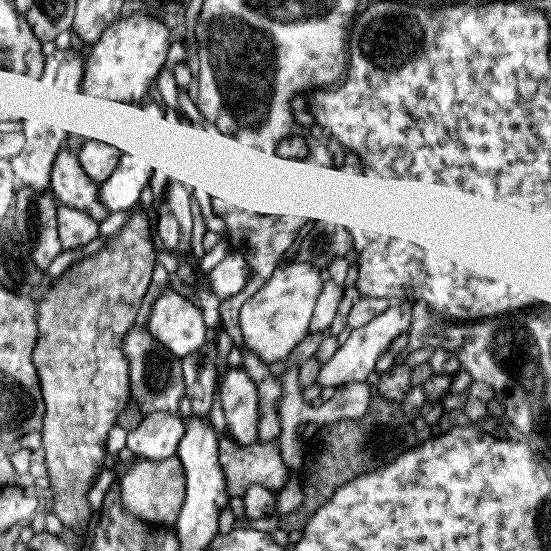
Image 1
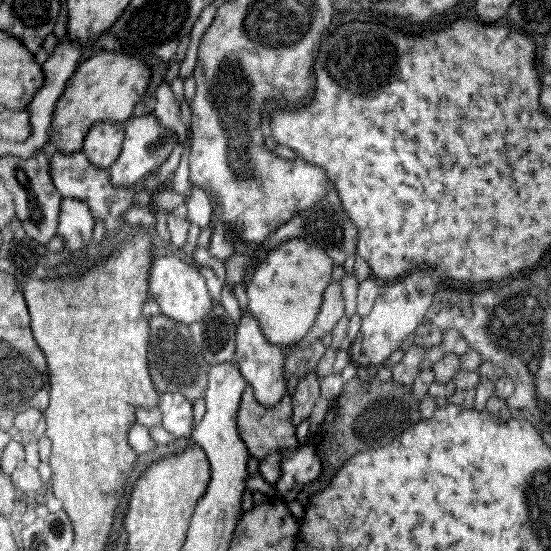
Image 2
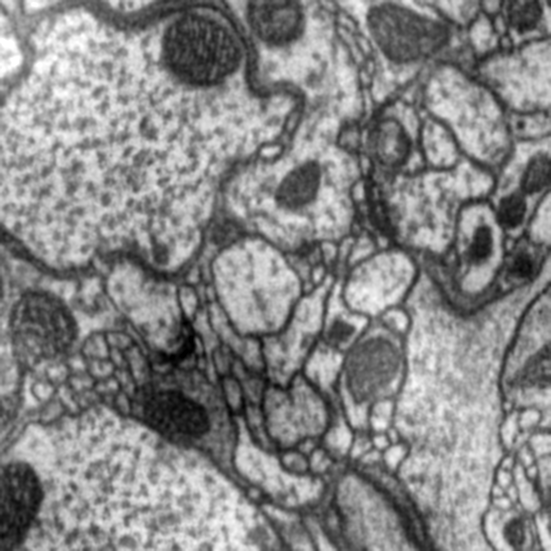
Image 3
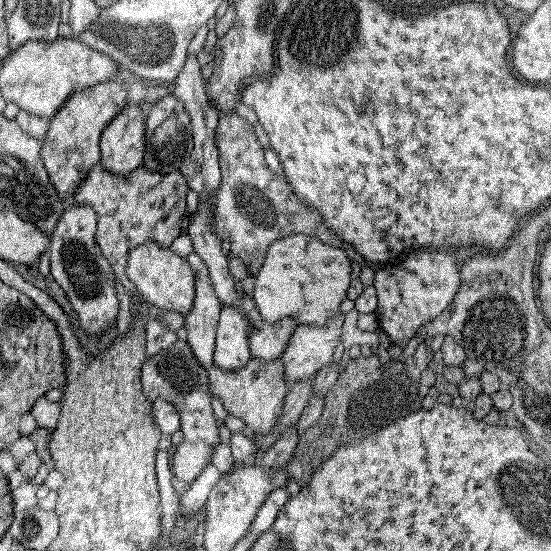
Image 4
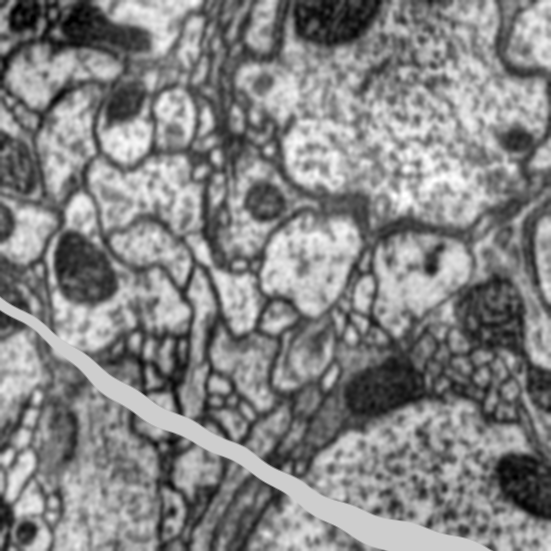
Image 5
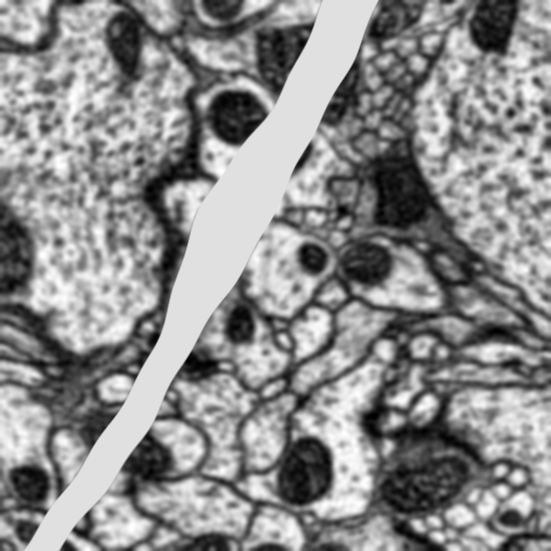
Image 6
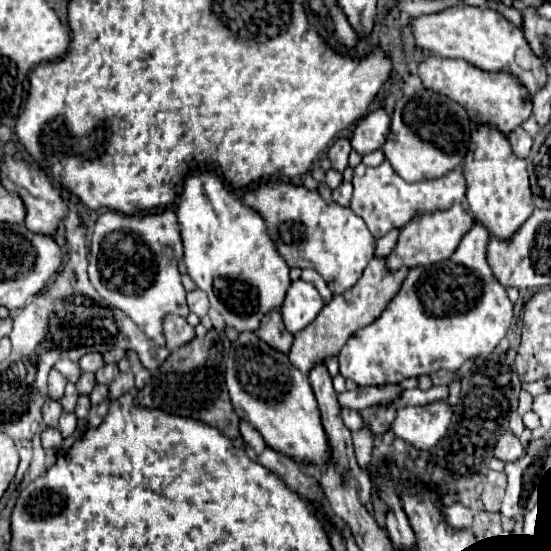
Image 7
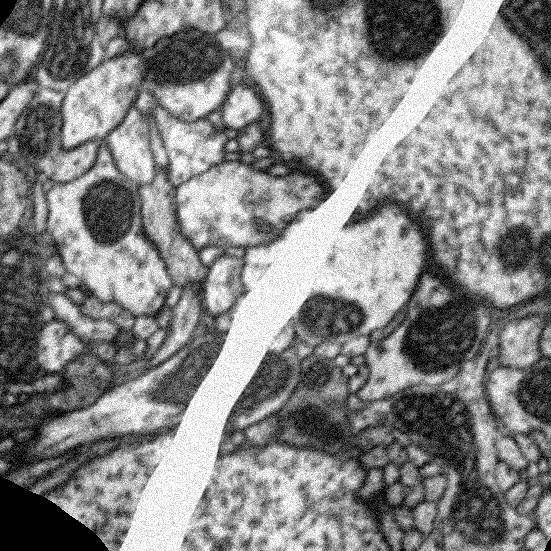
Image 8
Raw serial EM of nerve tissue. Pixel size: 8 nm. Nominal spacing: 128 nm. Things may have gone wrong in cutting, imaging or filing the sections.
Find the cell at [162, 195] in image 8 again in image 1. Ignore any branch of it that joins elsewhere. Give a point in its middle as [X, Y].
[260, 463]

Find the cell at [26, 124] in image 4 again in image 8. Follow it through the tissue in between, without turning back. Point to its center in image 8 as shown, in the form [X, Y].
[116, 47]

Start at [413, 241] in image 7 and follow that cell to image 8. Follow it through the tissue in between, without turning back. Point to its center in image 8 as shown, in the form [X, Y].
[129, 143]

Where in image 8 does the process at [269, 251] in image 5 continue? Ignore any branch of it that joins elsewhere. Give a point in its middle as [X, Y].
[362, 276]

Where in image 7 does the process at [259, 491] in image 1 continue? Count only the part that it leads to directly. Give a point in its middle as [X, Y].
[363, 396]

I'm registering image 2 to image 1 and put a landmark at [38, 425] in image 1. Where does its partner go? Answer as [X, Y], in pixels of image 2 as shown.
[46, 405]

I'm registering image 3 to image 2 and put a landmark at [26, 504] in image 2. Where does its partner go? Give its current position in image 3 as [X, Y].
[524, 504]

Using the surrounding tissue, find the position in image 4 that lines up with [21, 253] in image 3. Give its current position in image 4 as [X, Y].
[528, 249]

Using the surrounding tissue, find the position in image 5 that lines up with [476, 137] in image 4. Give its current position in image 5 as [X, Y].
[483, 133]

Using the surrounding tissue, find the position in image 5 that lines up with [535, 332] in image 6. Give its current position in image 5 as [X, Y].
[210, 524]

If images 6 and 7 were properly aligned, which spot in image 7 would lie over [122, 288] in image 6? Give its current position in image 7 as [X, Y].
[275, 144]

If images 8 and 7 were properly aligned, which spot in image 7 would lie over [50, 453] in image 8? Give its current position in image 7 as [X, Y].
[373, 538]

